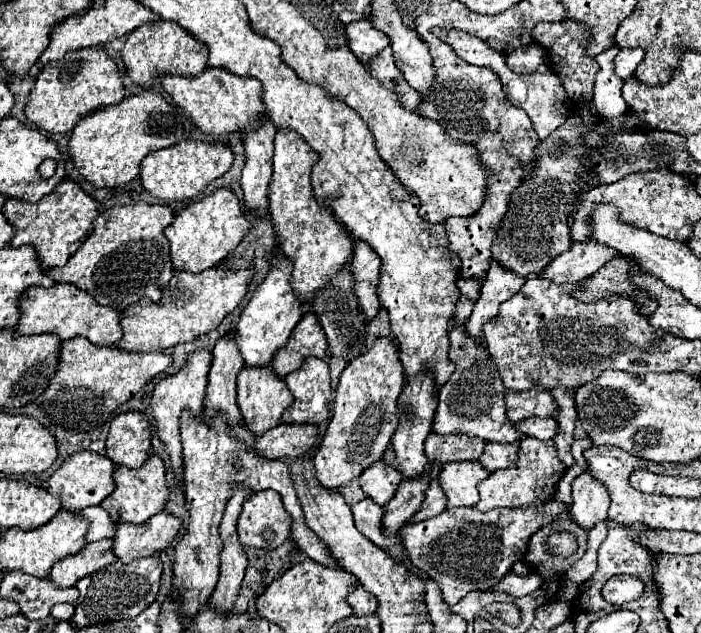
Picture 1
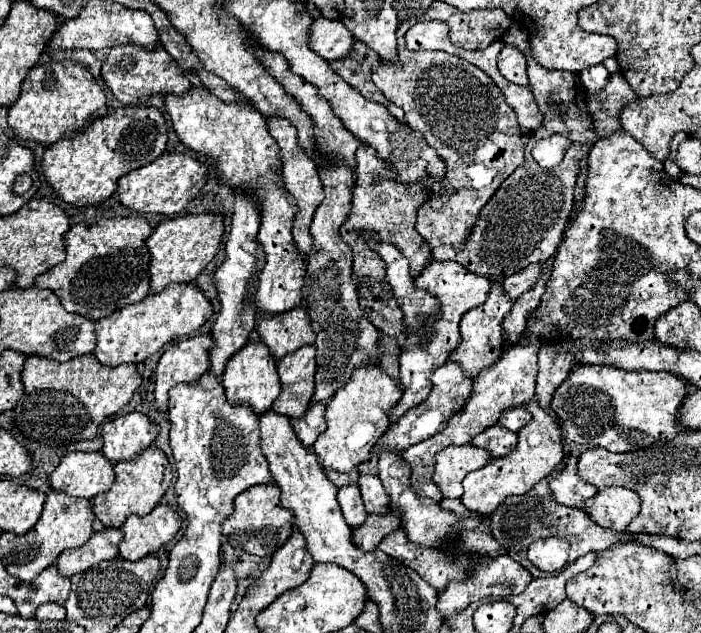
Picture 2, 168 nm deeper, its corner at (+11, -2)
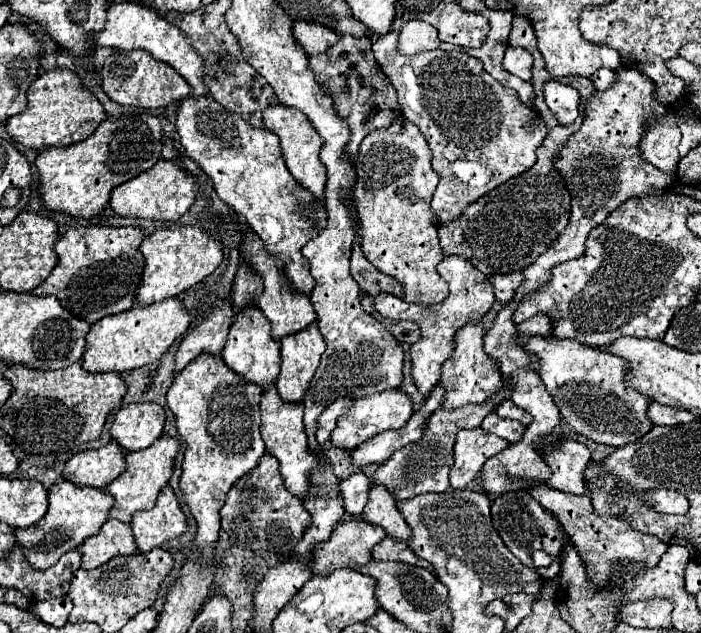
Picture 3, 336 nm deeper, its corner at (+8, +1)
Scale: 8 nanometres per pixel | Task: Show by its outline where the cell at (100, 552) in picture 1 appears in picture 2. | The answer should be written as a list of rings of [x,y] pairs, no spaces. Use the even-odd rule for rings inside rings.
[[[106,529],[102,533],[94,533],[82,547],[64,551],[56,561],[56,569],[60,569],[62,577],[72,577],[80,571],[98,565],[100,561],[116,559],[120,541],[120,529]]]

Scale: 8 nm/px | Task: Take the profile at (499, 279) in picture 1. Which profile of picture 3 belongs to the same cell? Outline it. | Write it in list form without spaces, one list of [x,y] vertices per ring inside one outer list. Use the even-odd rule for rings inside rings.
[[[469,322],[455,334],[453,356],[443,364],[441,386],[445,388],[445,400],[441,408],[455,410],[465,404],[483,404],[483,402],[489,402],[495,396],[495,392],[503,388],[503,380],[497,370],[495,360],[491,360],[483,352],[483,334],[485,332],[483,332],[481,322]]]

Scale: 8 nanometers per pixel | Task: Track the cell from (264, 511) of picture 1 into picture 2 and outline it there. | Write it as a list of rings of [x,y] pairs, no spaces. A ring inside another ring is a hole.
[[[274,483],[256,485],[240,493],[240,497],[234,499],[234,513],[222,523],[222,533],[228,537],[232,547],[240,547],[258,557],[270,557],[292,533],[292,513],[280,505],[280,487]]]

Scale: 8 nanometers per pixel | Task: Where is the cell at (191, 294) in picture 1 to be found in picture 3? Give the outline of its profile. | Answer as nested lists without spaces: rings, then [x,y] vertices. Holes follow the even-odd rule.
[[[177,298],[137,306],[95,322],[87,332],[87,350],[83,354],[83,368],[89,372],[129,372],[159,360],[169,346],[187,332],[187,312]]]

